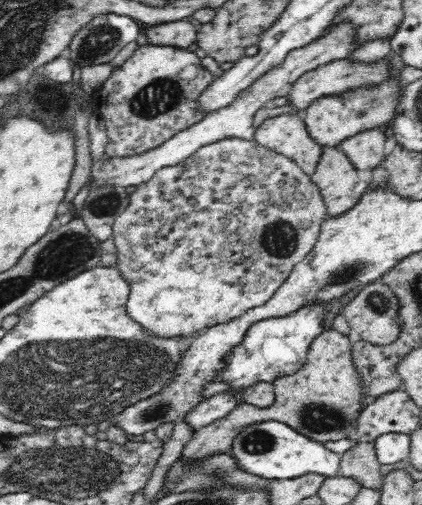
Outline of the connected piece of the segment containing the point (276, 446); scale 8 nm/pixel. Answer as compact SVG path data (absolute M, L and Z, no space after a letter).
M267 421L245 427L229 450L243 470L257 477L291 480L305 474L319 474L323 478L341 476L341 455L297 432L284 422Z

